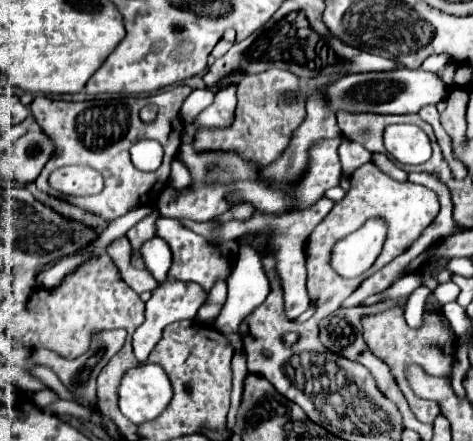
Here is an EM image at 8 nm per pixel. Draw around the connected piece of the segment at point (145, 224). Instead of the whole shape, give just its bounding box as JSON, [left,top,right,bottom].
[126,206,159,253]

